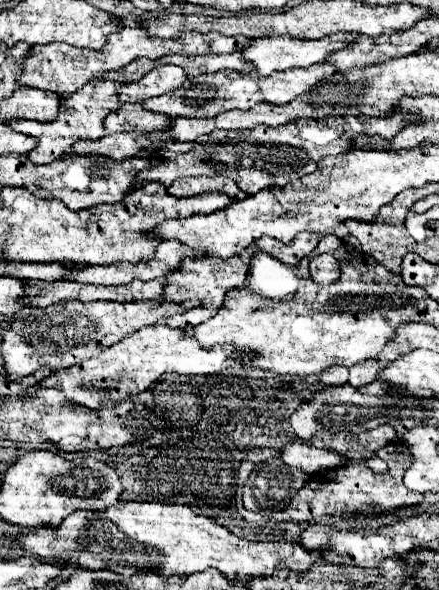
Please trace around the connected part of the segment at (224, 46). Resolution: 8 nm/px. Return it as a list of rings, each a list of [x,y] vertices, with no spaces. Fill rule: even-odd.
[[[123,27],[109,35],[109,41],[105,45],[105,51],[93,51],[93,49],[77,49],[73,45],[65,43],[47,43],[47,45],[35,45],[33,51],[25,59],[25,71],[19,85],[37,87],[37,89],[49,89],[55,91],[59,97],[67,99],[73,95],[79,87],[83,87],[87,81],[101,77],[103,73],[117,71],[131,63],[135,57],[149,57],[149,59],[161,59],[169,53],[181,53],[181,55],[209,55],[209,53],[233,53],[235,51],[235,37],[225,37],[221,33],[195,33],[185,31],[179,39],[159,39],[149,35],[143,29],[135,27]]]

